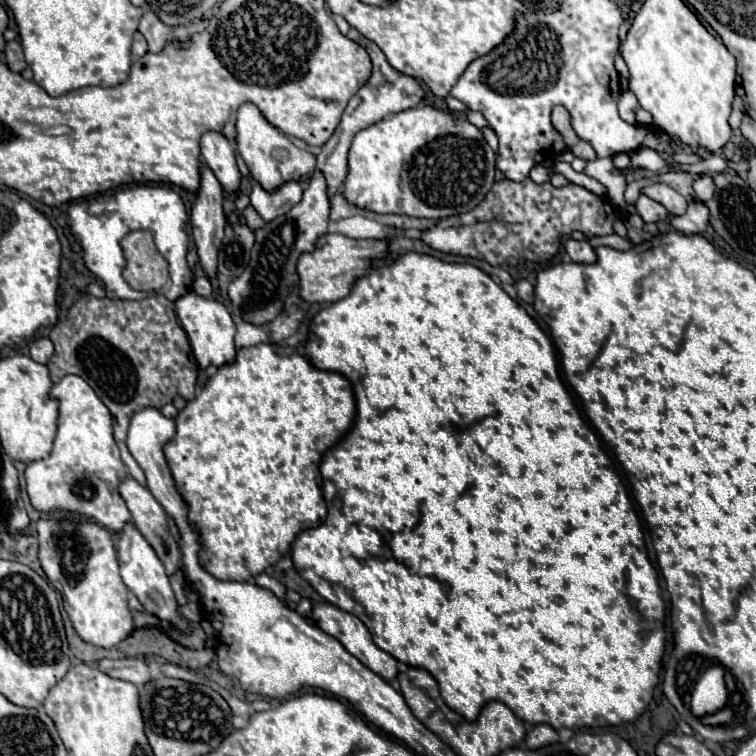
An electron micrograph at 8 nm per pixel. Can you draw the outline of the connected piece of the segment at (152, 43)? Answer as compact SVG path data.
M145 11L143 19L139 23L139 31L145 35L145 39L149 43L149 51L161 53L163 45L167 45L167 41L187 41L187 37L201 33L203 29L207 29L207 25L209 25L209 17L197 21L189 27L169 27L165 23L161 23L153 11Z

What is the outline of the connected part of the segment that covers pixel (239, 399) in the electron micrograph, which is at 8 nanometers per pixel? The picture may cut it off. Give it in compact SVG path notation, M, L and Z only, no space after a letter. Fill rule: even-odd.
M259 343L259 345L253 345L253 347L239 349L233 363L219 367L217 375L213 375L207 381L203 391L193 401L189 401L183 411L179 411L179 415L175 419L177 433L163 447L169 469L175 477L177 489L189 505L189 521L197 527L197 531L201 535L201 545L203 545L203 551L199 555L201 565L213 577L223 579L223 581L251 581L255 575L263 573L269 565L275 565L283 557L283 553L287 553L287 549L291 547L291 543L295 541L295 537L301 531L317 527L325 521L327 503L323 499L323 491L321 491L321 485L319 485L321 483L319 463L323 459L323 453L327 449L335 447L349 433L353 423L355 423L355 393L353 393L351 381L347 377L343 377L341 373L317 369L295 347L285 347L285 345L275 345L275 343Z

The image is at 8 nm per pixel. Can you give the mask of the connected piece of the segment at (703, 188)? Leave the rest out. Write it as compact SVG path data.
M707 173L701 175L701 179L697 179L697 181L693 183L693 189L695 189L699 201L709 201L709 199L713 197L713 191L715 191L713 181L711 181L711 175L707 175Z

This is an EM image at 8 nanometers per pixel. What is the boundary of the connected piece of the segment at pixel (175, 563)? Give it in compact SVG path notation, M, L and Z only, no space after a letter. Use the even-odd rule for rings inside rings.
M127 477L119 485L119 493L131 511L133 523L149 541L149 545L155 549L157 557L163 561L167 575L177 573L181 569L181 553L177 541L169 533L167 515L163 507L155 501L155 497L145 487L141 487L131 477Z

